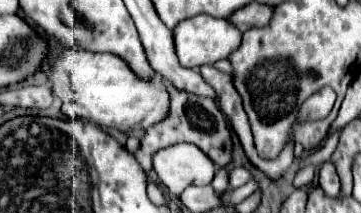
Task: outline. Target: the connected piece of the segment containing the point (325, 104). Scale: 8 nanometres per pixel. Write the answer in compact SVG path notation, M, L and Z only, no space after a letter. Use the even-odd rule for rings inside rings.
M321 89L301 105L301 117L325 119L325 115L329 115L333 103L335 103L335 91L333 89Z

